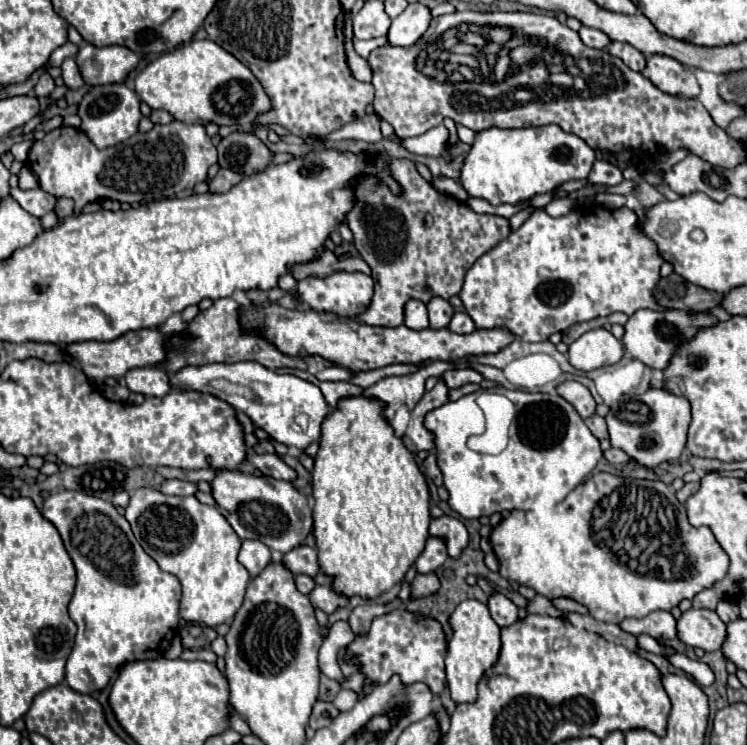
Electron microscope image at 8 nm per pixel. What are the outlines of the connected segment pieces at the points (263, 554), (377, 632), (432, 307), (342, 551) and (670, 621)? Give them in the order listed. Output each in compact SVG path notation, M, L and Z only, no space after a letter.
M242 541L238 561L248 569L250 577L256 577L272 561L272 553L262 541Z
M396 609L382 617L376 617L372 621L370 633L364 637L356 637L356 641L348 645L346 661L362 663L366 683L386 683L394 673L398 673L402 677L402 683L410 685L416 681L424 681L434 695L440 695L446 685L444 655L446 639L438 621L416 617L406 609Z
M434 297L428 303L428 313L430 313L430 327L432 329L444 329L450 323L450 319L452 319L454 309L452 309L452 305L446 299Z
M350 397L338 403L336 411L332 411L326 421L322 423L322 439L320 439L320 451L316 455L316 465L312 471L312 487L314 487L314 537L316 537L316 551L318 551L318 565L320 565L320 573L324 575L332 575L332 583L330 587L334 589L334 593L342 595L342 597L362 597L362 599L376 599L382 593L386 593L390 587L394 587L396 583L400 583L406 575L406 571L412 567L412 563L418 559L418 555L424 551L424 543L430 537L428 533L428 525L430 525L430 513L428 513L428 485L426 479L420 471L420 467L416 465L410 449L404 445L404 441L400 437L394 435L390 423L386 421L386 417L382 415L384 403L376 401L376 399L368 399L368 397Z
M656 611L656 613L650 613L648 617L628 619L628 621L622 621L620 627L632 635L646 633L662 641L676 637L676 619L668 611Z

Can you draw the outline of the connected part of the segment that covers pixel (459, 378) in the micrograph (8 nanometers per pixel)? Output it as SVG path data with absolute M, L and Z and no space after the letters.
M466 367L466 369L450 369L442 375L442 379L446 381L446 385L450 389L454 389L454 387L462 387L466 383L480 383L484 377L478 371Z

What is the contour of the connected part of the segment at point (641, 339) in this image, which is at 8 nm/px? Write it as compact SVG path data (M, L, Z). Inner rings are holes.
M640 309L634 315L630 315L628 321L624 323L622 345L634 359L642 361L644 365L648 365L652 369L664 369L668 365L674 349L678 347L678 343L692 339L698 329L710 327L716 321L718 321L716 317L704 315L704 313L698 313L698 315L690 317L686 311L666 311L666 313L662 313L662 311Z

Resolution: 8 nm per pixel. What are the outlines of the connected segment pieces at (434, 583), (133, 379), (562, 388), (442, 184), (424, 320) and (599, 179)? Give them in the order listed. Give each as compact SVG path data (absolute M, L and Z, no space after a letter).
M434 573L430 575L416 575L412 581L412 597L428 597L430 593L436 593L440 587Z
M158 367L132 369L124 375L124 381L126 381L130 391L142 393L146 397L164 397L172 389L168 373L158 369Z
M564 381L564 383L560 383L560 385L556 387L556 391L558 391L568 403L574 405L574 409L578 411L578 415L580 415L582 419L586 419L586 417L590 417L590 415L594 413L596 403L594 403L590 391L588 391L582 383L578 383L578 381Z
M434 177L434 179L432 179L432 185L434 185L440 193L446 193L446 195L458 199L458 201L466 201L466 199L468 199L468 193L464 191L464 187L462 187L458 181L450 179L450 177Z
M408 301L406 303L406 313L404 313L404 325L410 329L426 329L428 327L428 313L426 305L422 301Z
M596 161L592 165L592 173L588 175L588 183L602 183L602 185L618 185L622 181L622 171L612 165L610 161Z

